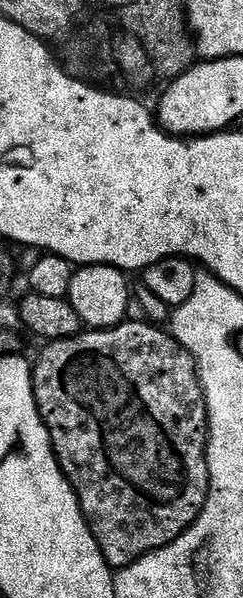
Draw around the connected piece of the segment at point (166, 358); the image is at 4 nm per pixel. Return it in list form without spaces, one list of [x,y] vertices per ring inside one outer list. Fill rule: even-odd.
[[[125,320],[109,330],[87,329],[75,338],[49,343],[45,347],[47,350],[39,356],[38,363],[35,361],[32,366],[32,397],[38,405],[42,423],[50,433],[54,455],[58,458],[64,476],[70,481],[70,487],[76,492],[84,520],[98,542],[104,560],[115,571],[131,566],[153,550],[159,550],[176,541],[198,519],[206,497],[210,494],[210,477],[206,463],[206,398],[202,395],[198,366],[190,353],[174,339],[173,333],[163,330],[146,320]]]

